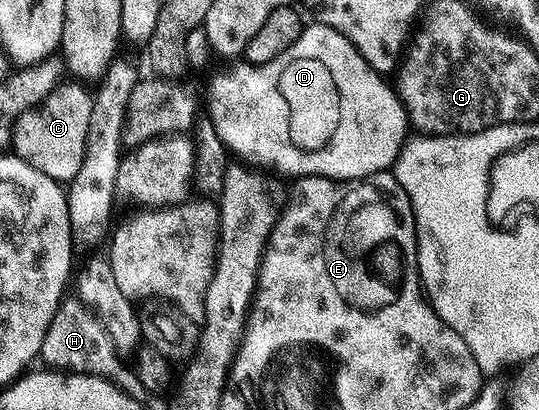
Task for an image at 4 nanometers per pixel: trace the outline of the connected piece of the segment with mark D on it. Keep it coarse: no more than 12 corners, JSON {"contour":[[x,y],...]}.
{"contour":[[308,24],[208,86],[257,171],[388,172],[410,134],[385,75]]}

